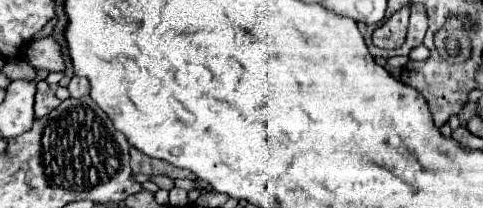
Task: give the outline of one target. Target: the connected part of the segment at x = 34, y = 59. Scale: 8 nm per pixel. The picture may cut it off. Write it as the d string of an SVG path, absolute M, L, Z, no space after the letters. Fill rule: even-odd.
M48 36L34 40L32 46L22 48L22 58L32 64L36 70L46 70L46 72L62 72L64 70L64 56L58 46L58 42Z

